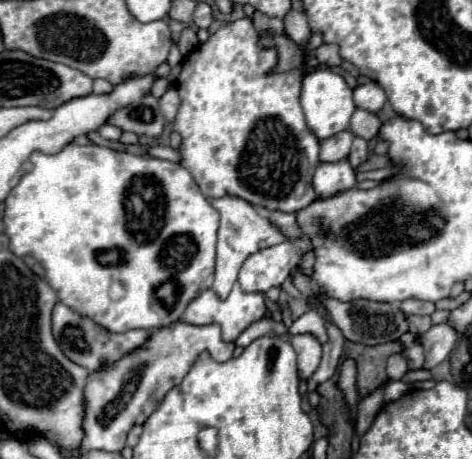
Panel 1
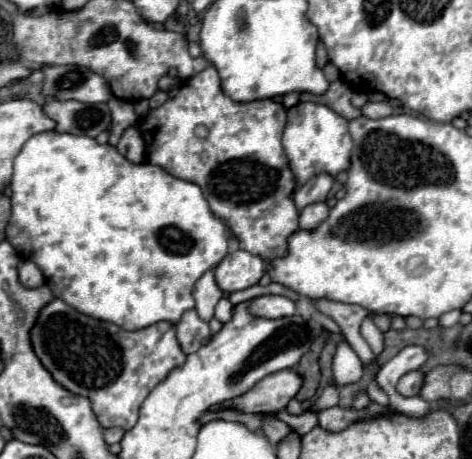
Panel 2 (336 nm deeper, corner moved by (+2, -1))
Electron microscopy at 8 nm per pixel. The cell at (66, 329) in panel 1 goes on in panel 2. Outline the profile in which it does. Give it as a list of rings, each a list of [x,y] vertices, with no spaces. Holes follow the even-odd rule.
[[[53,299],[43,307],[31,331],[31,341],[37,357],[51,371],[57,383],[67,387],[71,393],[89,397],[103,427],[121,427],[125,431],[135,427],[139,407],[153,387],[157,387],[171,369],[183,365],[187,359],[183,349],[179,353],[175,327],[167,321],[129,333],[113,323],[87,317],[65,305],[61,299]]]

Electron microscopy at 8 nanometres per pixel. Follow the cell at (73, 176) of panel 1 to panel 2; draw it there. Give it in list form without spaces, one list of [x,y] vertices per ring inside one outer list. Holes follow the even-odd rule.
[[[55,129],[39,133],[39,135],[33,135],[23,145],[21,153],[15,157],[15,173],[11,177],[11,217],[9,217],[9,223],[7,223],[7,241],[17,249],[17,253],[23,259],[33,261],[41,269],[49,289],[53,291],[53,295],[57,299],[63,299],[67,305],[75,307],[79,313],[85,313],[85,315],[91,315],[95,319],[115,323],[121,329],[125,327],[127,331],[143,329],[143,327],[149,327],[149,325],[159,323],[159,321],[177,323],[181,319],[181,315],[187,309],[193,309],[193,305],[195,305],[195,301],[193,301],[193,285],[199,281],[199,277],[205,271],[215,267],[229,253],[227,229],[223,227],[221,219],[217,219],[211,213],[211,209],[209,209],[199,185],[195,185],[191,181],[185,181],[185,179],[179,179],[179,177],[173,177],[171,173],[167,173],[159,165],[131,163],[127,157],[121,157],[121,153],[109,143],[101,145],[93,137],[59,133]]]

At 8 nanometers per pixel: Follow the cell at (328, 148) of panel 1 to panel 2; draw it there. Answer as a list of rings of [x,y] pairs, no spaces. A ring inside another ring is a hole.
[[[321,173],[319,177],[311,177],[307,183],[303,183],[297,191],[295,191],[295,205],[299,207],[299,211],[307,205],[307,203],[315,203],[319,199],[325,199],[331,185],[333,185],[333,177],[329,173]]]

